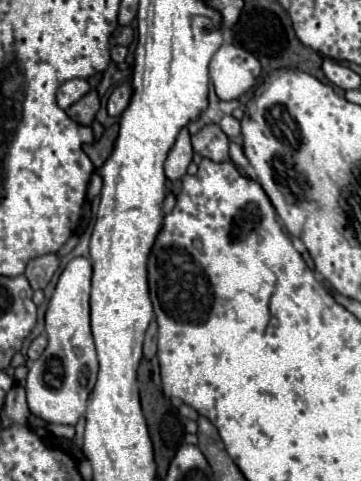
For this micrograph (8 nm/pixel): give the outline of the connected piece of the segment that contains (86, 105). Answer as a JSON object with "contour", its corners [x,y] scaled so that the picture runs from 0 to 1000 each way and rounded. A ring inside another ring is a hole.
{"contour":[[[252,189],[252,193],[241,193],[224,210],[202,214],[202,218],[186,227],[186,239],[191,239],[202,252],[224,256],[224,260],[252,260],[258,247],[263,247],[269,227],[274,227],[274,202],[269,202],[263,189]]]}

